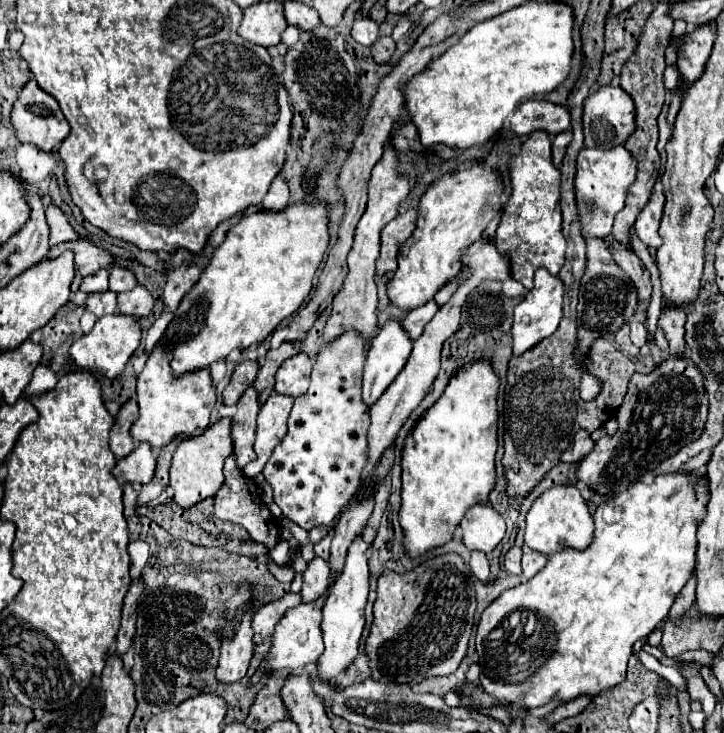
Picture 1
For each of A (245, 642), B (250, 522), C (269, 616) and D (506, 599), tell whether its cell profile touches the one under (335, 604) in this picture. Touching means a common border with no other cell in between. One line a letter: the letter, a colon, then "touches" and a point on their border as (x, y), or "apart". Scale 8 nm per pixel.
A: apart
B: apart
C: apart
D: apart

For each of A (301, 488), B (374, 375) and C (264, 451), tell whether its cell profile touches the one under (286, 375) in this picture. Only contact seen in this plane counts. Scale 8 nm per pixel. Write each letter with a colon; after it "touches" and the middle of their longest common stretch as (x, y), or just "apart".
A: touches (309, 381)
B: apart
C: touches (283, 394)

